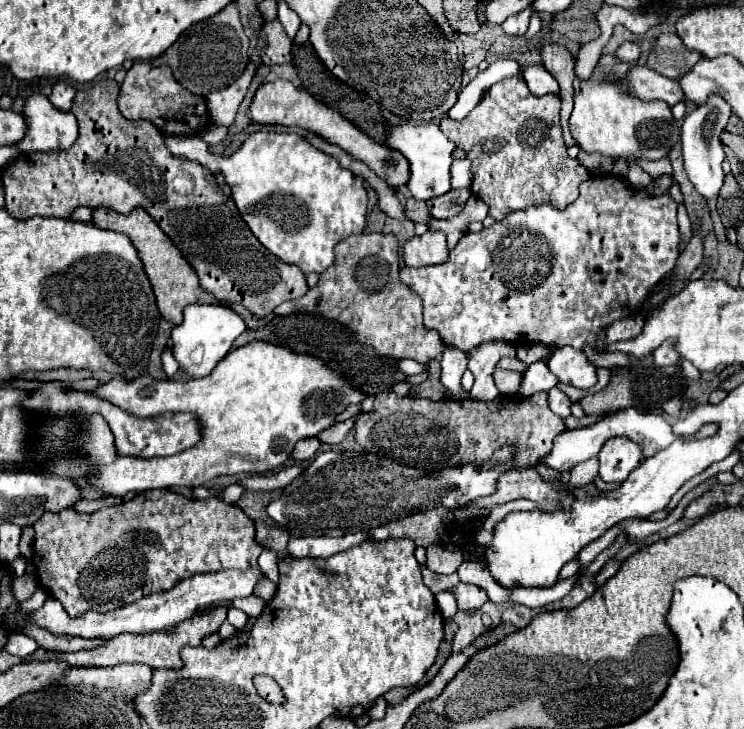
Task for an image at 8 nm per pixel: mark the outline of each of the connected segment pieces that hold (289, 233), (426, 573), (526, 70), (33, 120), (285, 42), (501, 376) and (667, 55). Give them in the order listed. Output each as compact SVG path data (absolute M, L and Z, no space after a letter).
M255 132L251 134L245 144L231 156L219 156L207 150L207 144L199 136L163 136L167 148L175 156L185 156L199 164L205 164L213 174L223 174L231 196L241 212L241 218L247 222L249 230L255 238L271 250L281 262L295 264L309 272L325 272L329 266L335 264L335 246L351 234L361 234L367 226L367 188L361 176L339 166L335 158L323 154L315 146L311 146L299 134L277 134L277 132Z
M423 568L423 582L437 594L441 590L455 588L459 584L459 576L457 574L437 574L437 572Z
M529 64L529 66L519 66L521 74L525 76L527 86L531 86L531 92L535 92L535 96L541 96L545 92L551 94L559 94L559 84L557 80L545 70L545 66L539 64Z
M31 94L23 106L23 118L27 122L25 136L15 144L21 152L47 152L51 148L71 148L71 142L77 140L77 120L71 112L61 112L57 110L47 96L41 94Z
M279 20L267 22L263 36L267 36L267 52L263 52L263 64L273 66L273 64L291 62L293 40L285 34L283 24Z
M497 370L493 374L495 378L495 384L499 388L501 394L507 394L507 396L513 396L519 392L521 388L521 382L523 382L523 372L517 372L517 370Z
M661 34L657 38L655 50L649 52L647 66L655 72L669 76L669 78L681 78L703 58L703 54L687 50L677 34Z

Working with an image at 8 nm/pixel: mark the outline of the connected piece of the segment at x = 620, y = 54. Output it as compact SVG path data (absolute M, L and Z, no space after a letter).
M623 42L617 52L615 52L619 62L637 62L641 56L641 46L639 42Z

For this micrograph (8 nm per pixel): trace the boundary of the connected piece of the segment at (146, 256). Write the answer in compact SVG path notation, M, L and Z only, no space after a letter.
M97 208L93 214L93 224L131 236L131 240L133 240L135 248L139 250L139 256L145 264L145 272L151 280L159 312L165 320L179 324L183 320L183 308L189 304L203 304L203 302L217 304L217 298L199 286L199 278L197 278L195 268L187 262L187 258L181 254L181 250L165 236L165 232L157 226L157 222L143 208L135 208L129 214L119 214L119 212L109 210L109 208Z

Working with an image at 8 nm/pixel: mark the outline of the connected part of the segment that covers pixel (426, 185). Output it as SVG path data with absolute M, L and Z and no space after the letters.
M423 122L423 124L391 124L389 126L389 138L387 138L387 146L391 146L393 150L399 150L407 162L409 162L409 176L411 180L407 180L407 188L411 190L415 200L431 200L435 196L441 196L445 192L451 190L451 154L457 148L441 130L437 124L433 122Z

